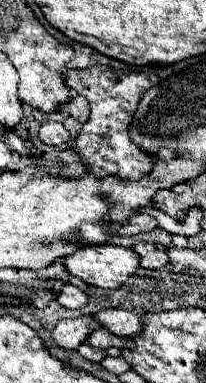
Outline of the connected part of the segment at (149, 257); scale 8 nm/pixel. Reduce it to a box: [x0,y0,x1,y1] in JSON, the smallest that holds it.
[133,242,169,270]

